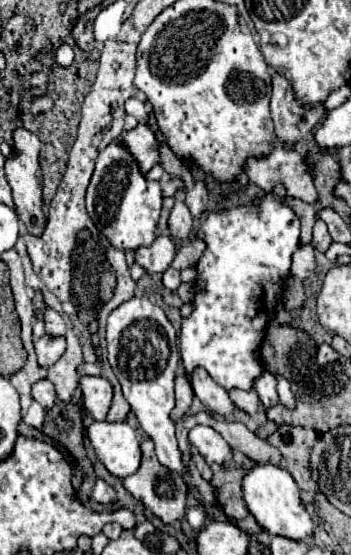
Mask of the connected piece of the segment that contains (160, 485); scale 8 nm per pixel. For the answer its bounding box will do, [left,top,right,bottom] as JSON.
[123,440,187,524]

